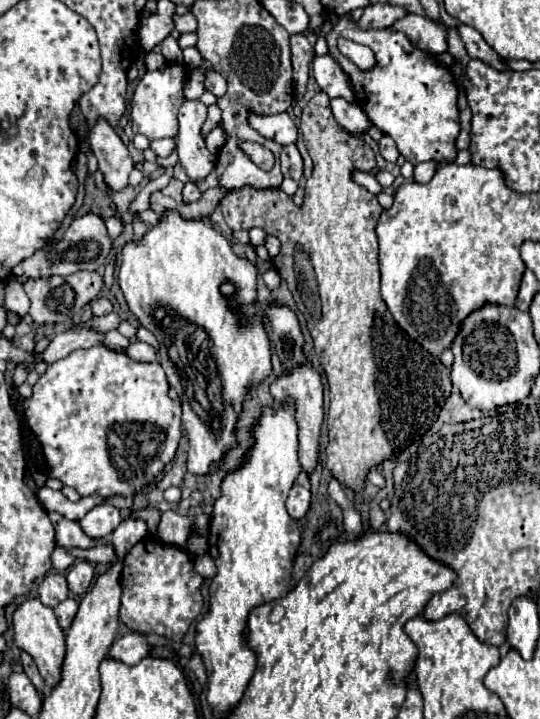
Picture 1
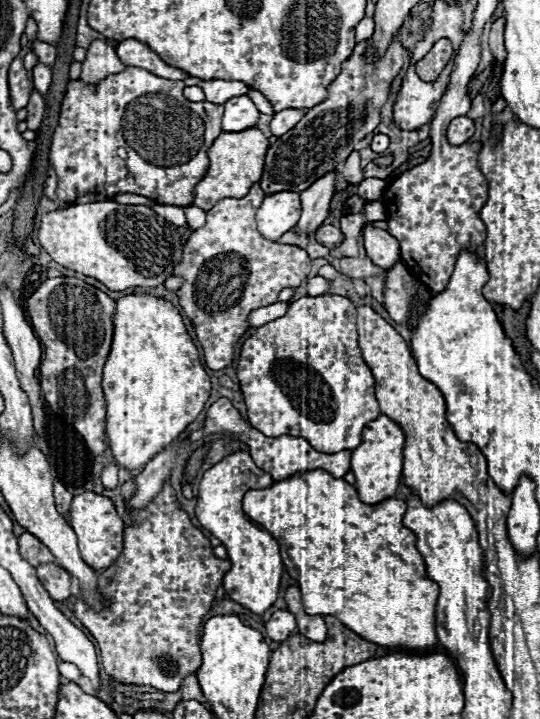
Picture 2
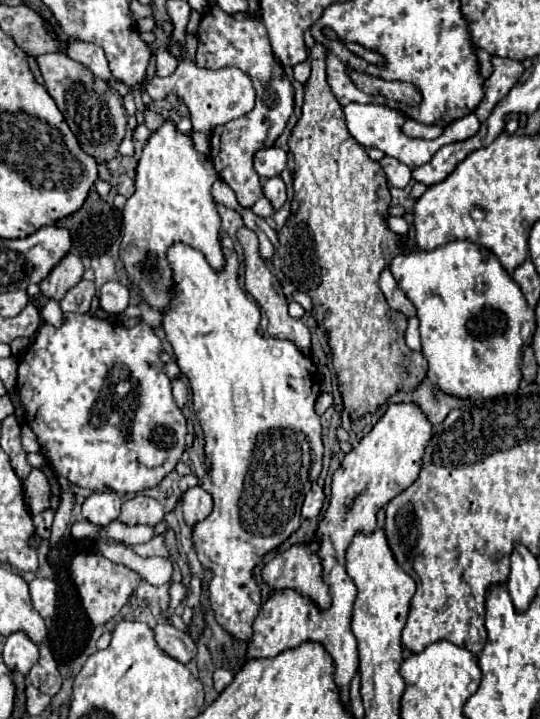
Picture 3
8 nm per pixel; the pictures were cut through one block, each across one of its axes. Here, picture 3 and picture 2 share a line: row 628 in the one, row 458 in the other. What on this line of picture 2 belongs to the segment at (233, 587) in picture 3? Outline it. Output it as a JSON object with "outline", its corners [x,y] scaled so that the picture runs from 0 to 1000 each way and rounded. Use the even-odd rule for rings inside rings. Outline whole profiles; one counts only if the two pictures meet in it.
{"outline":[[[437,629],[378,656],[363,701],[367,726],[393,740],[422,768],[422,779],[430,784],[415,798],[415,818],[422,829],[470,854],[489,854],[511,837],[526,784],[511,748],[452,715],[448,693],[463,679],[500,676],[504,670],[504,662],[478,651],[459,629]]]}

